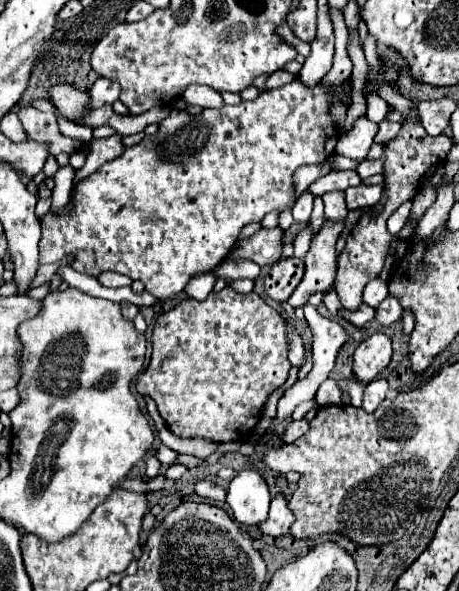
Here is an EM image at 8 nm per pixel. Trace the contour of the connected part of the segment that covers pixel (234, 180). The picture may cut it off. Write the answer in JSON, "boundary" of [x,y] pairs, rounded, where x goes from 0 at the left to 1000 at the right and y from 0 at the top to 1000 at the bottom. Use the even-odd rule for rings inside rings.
{"boundary":[[[765,130],[743,137],[743,140],[721,140],[712,147],[699,147],[699,137],[686,147],[669,147],[660,144],[651,134],[595,151],[595,154],[569,154],[560,168],[551,171],[529,171],[521,178],[486,178],[477,184],[442,184],[434,195],[412,195],[403,188],[373,188],[368,198],[346,212],[342,225],[329,232],[316,232],[303,245],[272,252],[272,259],[259,269],[246,269],[229,279],[220,279],[203,296],[194,296],[190,303],[181,303],[168,320],[163,320],[163,333],[159,333],[159,354],[142,354],[133,367],[115,367],[111,360],[102,360],[89,374],[94,384],[94,401],[85,411],[85,445],[124,445],[146,431],[159,431],[159,445],[155,452],[172,462],[190,462],[211,469],[224,459],[251,459],[264,465],[277,465],[285,472],[303,472],[316,482],[316,492],[325,492],[329,499],[338,499],[351,509],[377,506],[386,503],[407,475],[434,462],[447,459],[464,459],[477,445],[486,445],[499,435],[499,425],[512,418],[516,401],[525,394],[525,387],[538,377],[569,377],[569,371],[586,360],[586,357],[621,357],[634,354],[643,347],[643,333],[638,333],[638,313],[634,313],[634,299],[643,293],[647,283],[656,279],[675,279],[704,276],[708,269],[717,269],[730,259],[730,242],[734,242],[734,222],[725,215],[725,195],[717,195],[717,147],[752,147],[752,154],[769,154],[769,140]]]}

